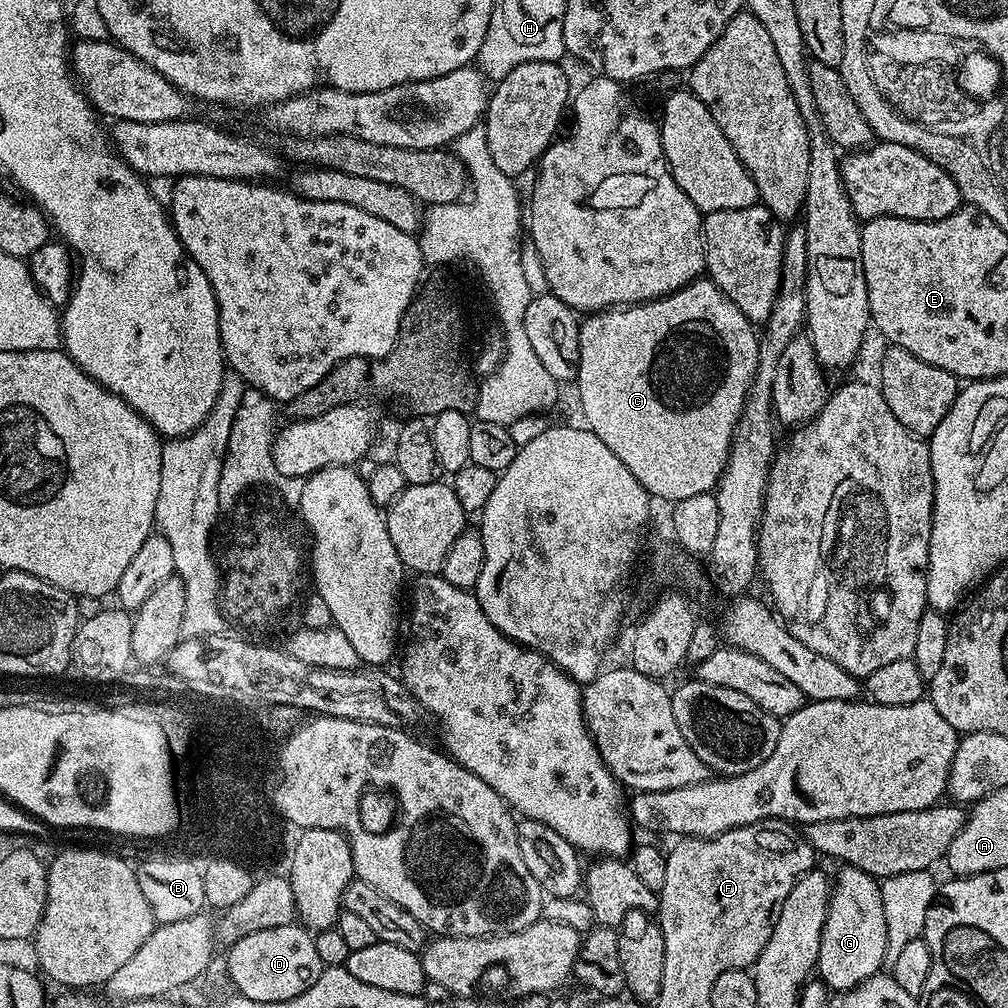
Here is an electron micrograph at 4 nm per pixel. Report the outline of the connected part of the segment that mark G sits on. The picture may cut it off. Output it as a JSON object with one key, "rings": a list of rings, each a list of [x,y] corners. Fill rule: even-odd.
{"rings":[[[858,868],[841,869],[831,885],[816,962],[819,979],[836,992],[845,992],[867,976],[877,975],[884,968],[886,954],[886,910],[882,906],[881,881]]]}

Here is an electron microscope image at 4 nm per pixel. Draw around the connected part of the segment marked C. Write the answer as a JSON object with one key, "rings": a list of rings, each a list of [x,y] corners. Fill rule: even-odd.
{"rings":[[[707,278],[687,284],[682,290],[674,294],[664,296],[661,300],[651,300],[648,304],[634,304],[625,306],[619,310],[609,310],[589,315],[580,325],[580,408],[584,411],[583,423],[588,431],[593,432],[602,442],[606,442],[607,448],[615,454],[618,462],[638,478],[638,482],[648,491],[649,497],[667,502],[675,502],[682,498],[690,498],[694,494],[706,494],[712,492],[720,483],[720,477],[727,466],[728,456],[732,452],[733,439],[737,434],[740,416],[743,413],[744,403],[747,400],[748,391],[755,380],[755,374],[761,367],[760,350],[761,337],[756,336],[757,329],[752,321],[718,290],[718,286]]]}

